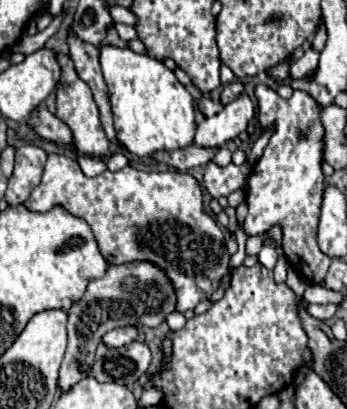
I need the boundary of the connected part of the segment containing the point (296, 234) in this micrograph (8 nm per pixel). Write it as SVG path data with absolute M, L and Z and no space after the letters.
M258 84L254 88L254 98L258 102L258 120L262 128L272 128L270 142L258 160L258 164L252 168L252 174L246 184L246 204L248 204L248 216L244 220L244 232L246 236L256 236L260 232L266 232L272 224L280 224L284 232L284 254L292 268L310 284L320 284L324 280L324 274L328 272L330 258L322 254L322 250L316 244L316 228L318 228L318 218L320 218L320 206L322 206L322 196L324 196L324 172L322 172L322 162L324 162L324 126L320 122L320 104L304 90L294 90L290 100L280 98L278 94L269 87Z

